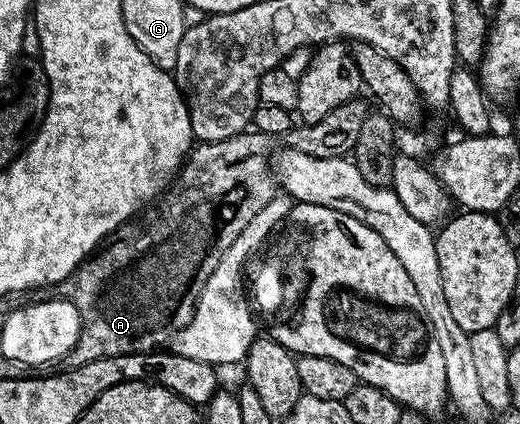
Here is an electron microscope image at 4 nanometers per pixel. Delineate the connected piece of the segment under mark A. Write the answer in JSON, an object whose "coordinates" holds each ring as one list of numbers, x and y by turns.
{"coordinates":[[254,130,240,132,239,135,225,138,221,142,196,143,187,159,184,160,175,179,171,181,166,191,158,197,157,203,148,207,138,218,126,220,118,230,110,232,106,243,96,248,94,253,83,260,79,267,63,281,61,285,62,299,68,300,80,312,80,338,76,342,75,348,65,357,67,368,76,368,85,362,104,360,110,356,124,356,130,352,153,352,162,349,166,345,163,344,166,340,167,343,174,341,177,333,193,318,195,304,199,301,201,290,205,286,205,282,209,282,209,274,213,274,213,270,217,270,217,262,221,262,225,250,229,250,229,246,233,246,233,242,237,242,241,230,245,230,245,226,249,226,252,218,260,210,265,210,265,206,277,194,277,181,272,165,269,163,269,152,267,156,267,144,269,144,268,137,264,136,262,132]]}

